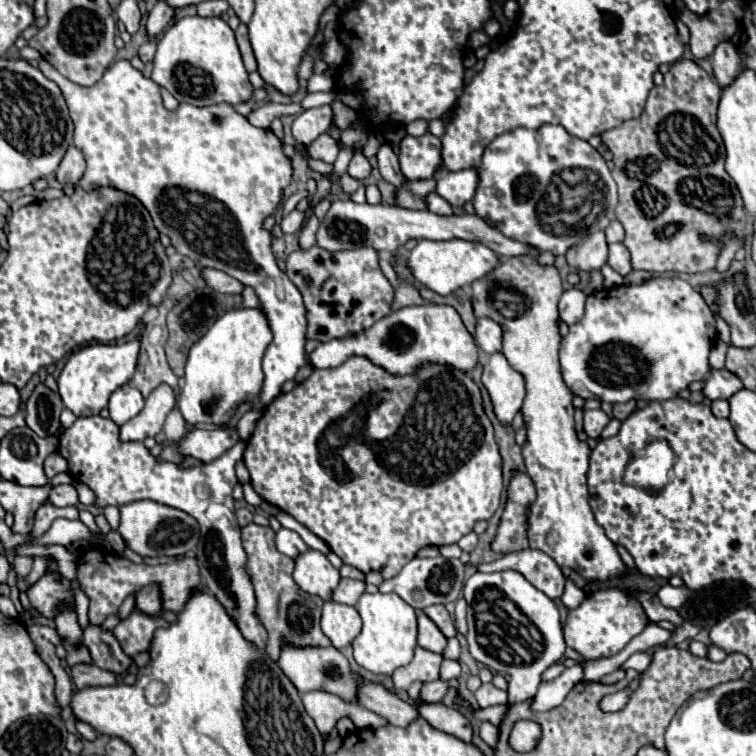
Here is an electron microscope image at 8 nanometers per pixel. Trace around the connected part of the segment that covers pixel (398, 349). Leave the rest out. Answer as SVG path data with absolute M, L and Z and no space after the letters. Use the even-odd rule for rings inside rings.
M436 303L402 307L398 311L392 311L388 317L382 317L380 321L376 321L376 325L372 325L372 329L360 335L320 343L310 353L310 365L318 369L336 367L350 355L368 357L372 363L388 369L388 373L412 373L412 369L420 369L420 365L424 365L426 361L452 365L462 371L472 371L480 363L480 347L460 321L456 309Z

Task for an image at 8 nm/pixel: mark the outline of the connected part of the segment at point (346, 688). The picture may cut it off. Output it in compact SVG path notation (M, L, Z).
M284 643L280 651L280 669L294 683L298 691L328 691L344 697L344 701L352 701L352 677L358 677L350 671L346 657L336 647L296 647L292 643Z

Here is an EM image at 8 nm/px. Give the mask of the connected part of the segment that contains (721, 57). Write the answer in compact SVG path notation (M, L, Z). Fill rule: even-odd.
M720 43L716 47L716 53L710 57L712 61L712 69L714 69L714 77L718 81L718 85L722 89L730 87L736 77L740 75L742 67L740 67L740 57L736 53L736 45L734 43Z

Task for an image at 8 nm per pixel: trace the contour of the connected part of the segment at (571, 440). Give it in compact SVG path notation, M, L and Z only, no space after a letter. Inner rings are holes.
M510 257L484 279L472 285L474 305L482 307L476 315L490 317L502 327L502 353L508 363L526 379L526 399L522 415L528 425L528 439L522 447L526 473L536 485L536 501L528 515L530 549L540 549L550 555L560 567L578 571L584 579L606 581L626 573L626 567L616 551L616 545L606 537L596 523L588 505L588 459L592 449L580 441L574 429L572 391L560 375L558 351L558 299L562 295L562 279L554 265L540 265L532 257ZM502 289L510 291L510 311L502 313Z

